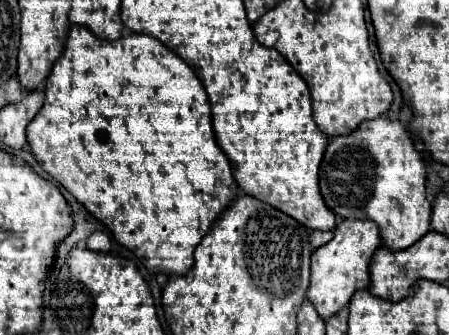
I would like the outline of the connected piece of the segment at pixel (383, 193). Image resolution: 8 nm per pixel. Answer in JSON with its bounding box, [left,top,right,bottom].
[319,116,431,252]

